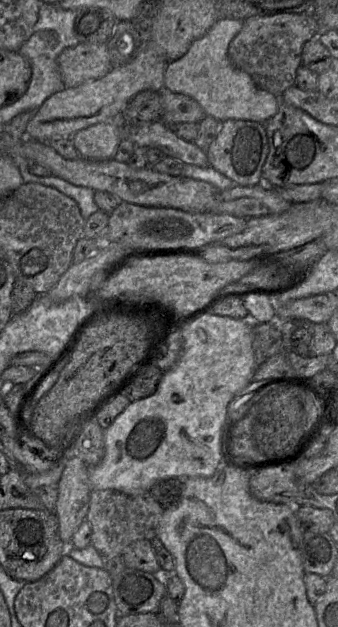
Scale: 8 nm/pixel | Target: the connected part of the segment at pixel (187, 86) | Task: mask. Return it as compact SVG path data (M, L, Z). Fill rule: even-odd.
M219 18L188 51L179 59L167 63L164 72L164 88L194 99L204 110L220 122L248 120L265 123L278 111L279 98L259 88L252 78L237 68L228 56L231 40L239 33L243 19Z

